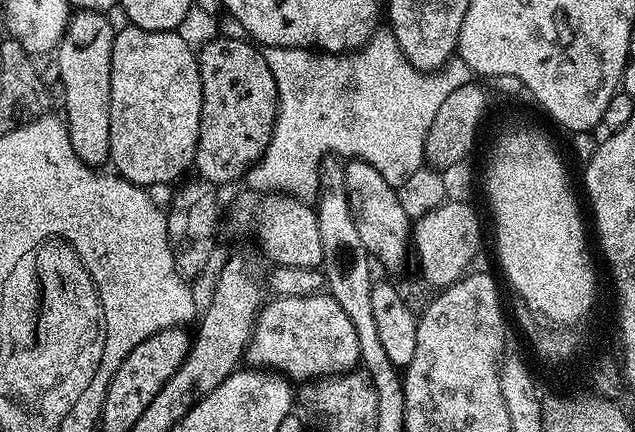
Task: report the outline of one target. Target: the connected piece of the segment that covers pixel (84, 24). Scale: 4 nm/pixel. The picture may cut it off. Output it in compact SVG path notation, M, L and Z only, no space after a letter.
M80 10L71 17L68 31L54 53L64 83L64 108L68 111L68 137L78 158L96 170L112 155L110 138L110 62L117 29L102 12Z

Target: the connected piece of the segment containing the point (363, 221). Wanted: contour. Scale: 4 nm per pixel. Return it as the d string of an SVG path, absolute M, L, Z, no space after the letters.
M348 160L345 163L344 185L350 202L350 214L354 218L354 226L358 226L362 246L366 246L369 253L386 267L402 267L408 256L410 260L410 237L414 224L399 202L397 189L392 188L390 182L386 182L382 174L370 166L370 162L361 160Z

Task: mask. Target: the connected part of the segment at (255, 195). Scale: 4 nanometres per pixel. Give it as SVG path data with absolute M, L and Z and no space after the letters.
M242 192L235 200L228 220L234 233L246 236L256 233L263 252L275 265L307 268L323 265L322 238L316 211L309 203L284 193Z

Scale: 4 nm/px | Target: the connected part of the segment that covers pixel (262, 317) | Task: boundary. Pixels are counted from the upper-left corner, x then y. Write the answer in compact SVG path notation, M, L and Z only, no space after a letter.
M330 294L267 301L257 317L246 360L257 370L283 374L289 381L311 382L322 376L351 372L360 364L360 342L354 322Z

